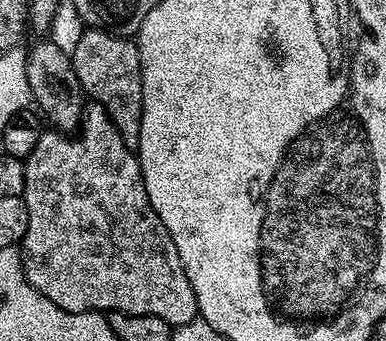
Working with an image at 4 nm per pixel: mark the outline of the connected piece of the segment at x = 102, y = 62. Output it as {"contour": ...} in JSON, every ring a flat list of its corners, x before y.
{"contour":[[86,28,81,34,79,44,71,55,73,70,79,79,86,98,102,105,109,118,115,123,119,135,131,147,136,146,141,126,141,56,136,40,108,33,106,29]]}

